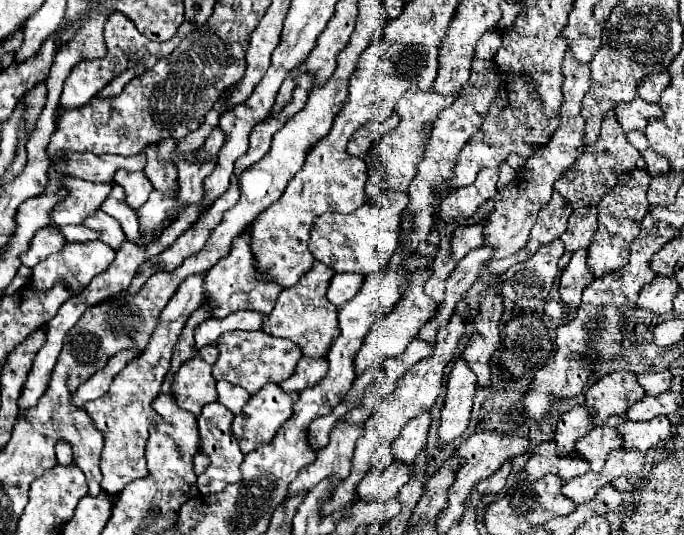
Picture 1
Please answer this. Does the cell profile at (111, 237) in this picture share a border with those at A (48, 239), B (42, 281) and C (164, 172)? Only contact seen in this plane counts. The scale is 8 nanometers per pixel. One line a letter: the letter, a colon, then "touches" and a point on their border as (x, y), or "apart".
A: apart
B: touches (107, 244)
C: apart

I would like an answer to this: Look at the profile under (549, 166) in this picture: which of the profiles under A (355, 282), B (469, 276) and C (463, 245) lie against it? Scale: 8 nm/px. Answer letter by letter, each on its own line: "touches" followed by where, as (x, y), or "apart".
A: apart
B: touches (489, 248)
C: touches (483, 234)

